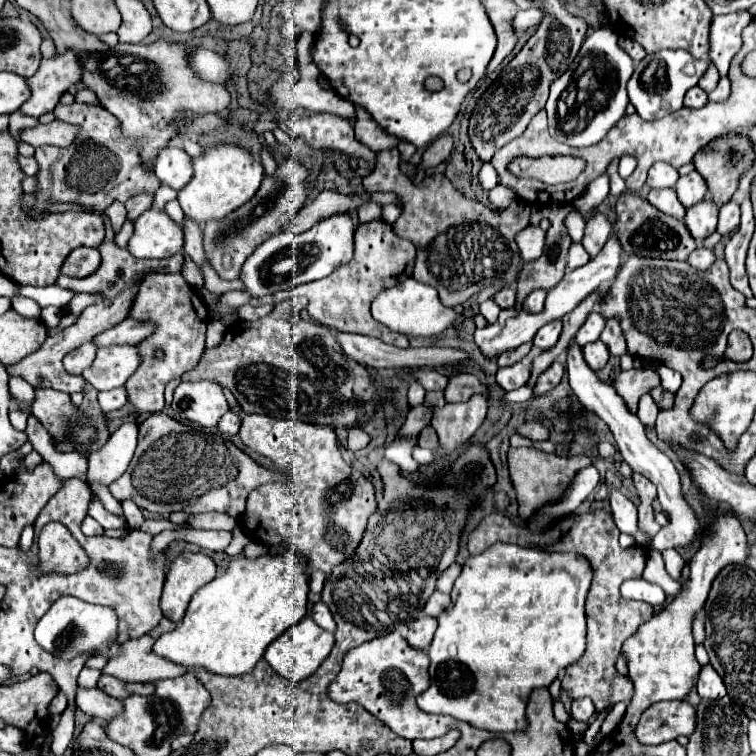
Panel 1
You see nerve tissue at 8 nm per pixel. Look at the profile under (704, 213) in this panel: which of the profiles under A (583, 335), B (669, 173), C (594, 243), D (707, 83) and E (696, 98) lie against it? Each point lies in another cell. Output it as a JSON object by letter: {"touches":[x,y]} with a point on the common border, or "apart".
{"A":"apart","B":"apart","C":"apart","D":"apart","E":"apart"}

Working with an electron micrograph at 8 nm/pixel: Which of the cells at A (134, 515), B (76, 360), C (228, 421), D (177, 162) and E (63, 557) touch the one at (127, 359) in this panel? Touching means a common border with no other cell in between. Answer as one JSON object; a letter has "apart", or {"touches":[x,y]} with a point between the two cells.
{"A":"apart","B":{"touches":[92,362]},"C":"apart","D":"apart","E":"apart"}

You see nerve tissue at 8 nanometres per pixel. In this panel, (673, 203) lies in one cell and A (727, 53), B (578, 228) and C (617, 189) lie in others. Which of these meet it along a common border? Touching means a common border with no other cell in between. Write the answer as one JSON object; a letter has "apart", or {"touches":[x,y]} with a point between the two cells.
{"A":"apart","B":"apart","C":"apart"}

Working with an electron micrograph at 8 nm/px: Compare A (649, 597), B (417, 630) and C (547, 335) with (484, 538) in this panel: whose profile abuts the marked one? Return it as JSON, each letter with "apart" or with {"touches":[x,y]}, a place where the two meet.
{"A":{"touches":[633,599]},"B":"apart","C":"apart"}

